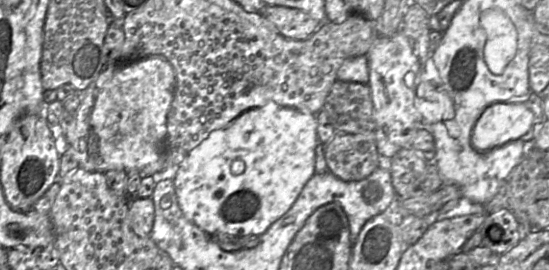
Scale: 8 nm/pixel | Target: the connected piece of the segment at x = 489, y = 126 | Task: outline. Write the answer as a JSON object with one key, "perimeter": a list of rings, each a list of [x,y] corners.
{"perimeter":[[[494,103],[475,123],[471,144],[476,150],[486,152],[519,140],[530,129],[532,119],[524,104]]]}

